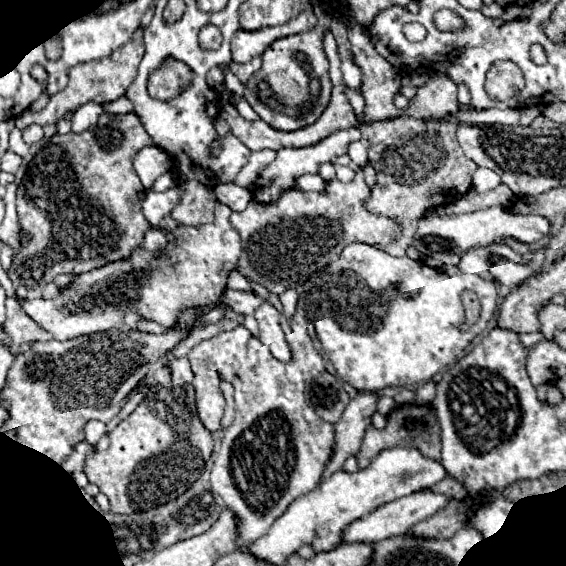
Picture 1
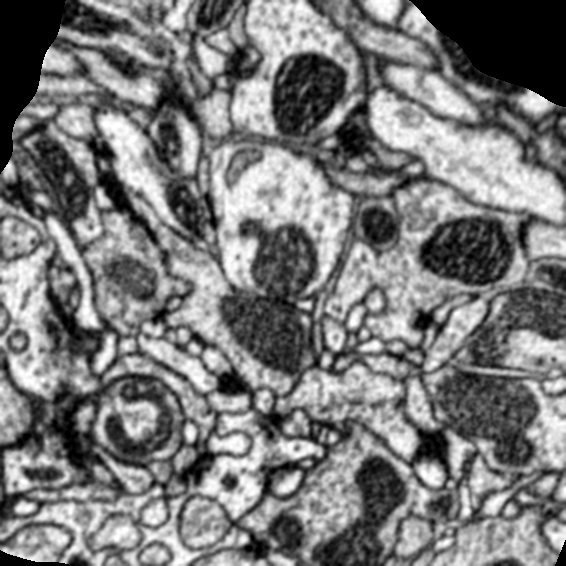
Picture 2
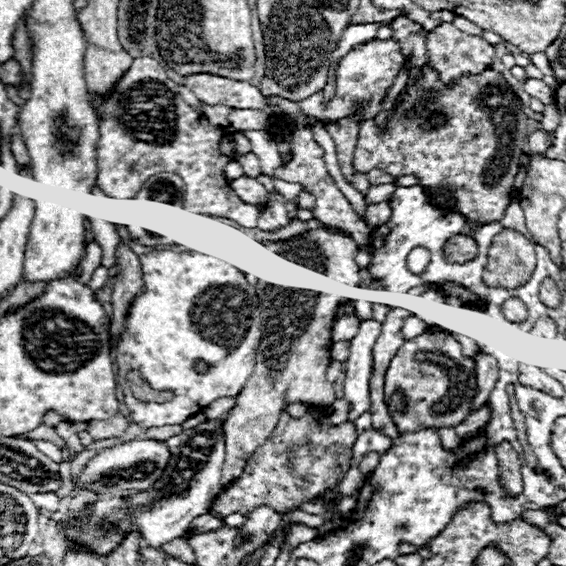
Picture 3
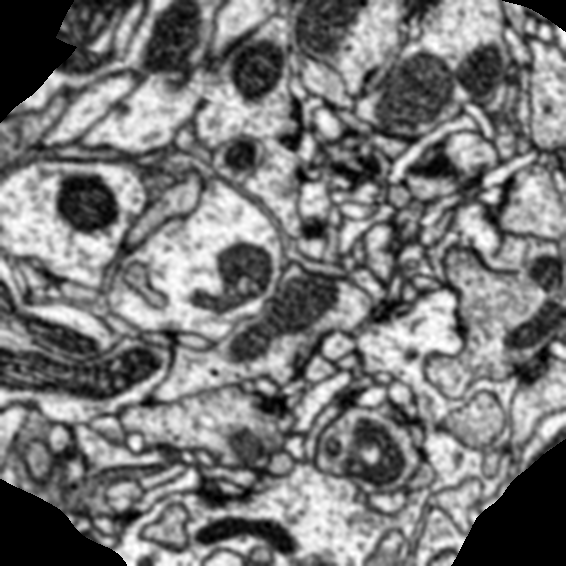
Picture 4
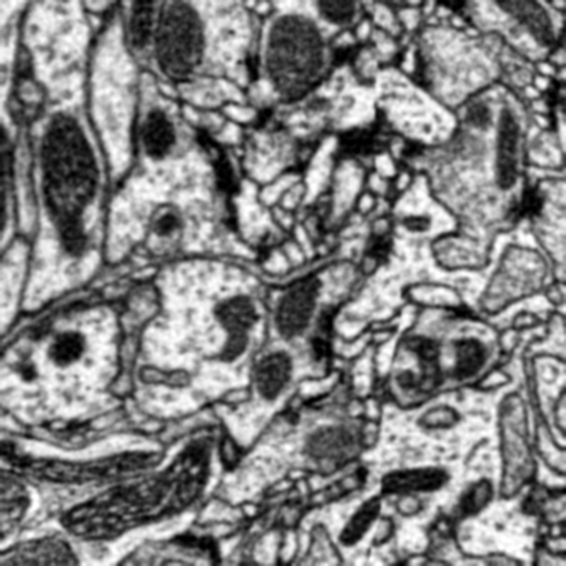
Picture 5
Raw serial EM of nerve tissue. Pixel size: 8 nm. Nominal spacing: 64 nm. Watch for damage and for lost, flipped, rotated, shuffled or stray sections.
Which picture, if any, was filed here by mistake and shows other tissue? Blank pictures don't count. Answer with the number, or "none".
none

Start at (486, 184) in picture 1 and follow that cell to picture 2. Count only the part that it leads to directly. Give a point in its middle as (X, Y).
(103, 198)

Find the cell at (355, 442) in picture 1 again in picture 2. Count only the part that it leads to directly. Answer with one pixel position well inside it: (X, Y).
(369, 185)

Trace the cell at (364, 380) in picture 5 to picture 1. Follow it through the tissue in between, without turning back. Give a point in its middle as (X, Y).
(275, 178)

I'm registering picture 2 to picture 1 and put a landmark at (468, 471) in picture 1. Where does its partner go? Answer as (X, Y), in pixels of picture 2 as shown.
(363, 70)

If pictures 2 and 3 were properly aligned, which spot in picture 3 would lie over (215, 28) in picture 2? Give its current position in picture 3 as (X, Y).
(39, 456)

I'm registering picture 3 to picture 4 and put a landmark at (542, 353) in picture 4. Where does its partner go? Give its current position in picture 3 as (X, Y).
(524, 169)

